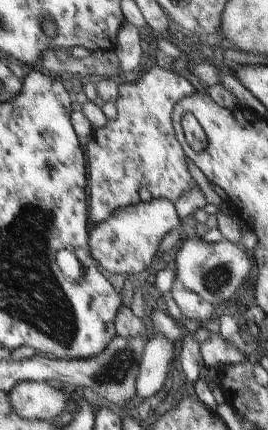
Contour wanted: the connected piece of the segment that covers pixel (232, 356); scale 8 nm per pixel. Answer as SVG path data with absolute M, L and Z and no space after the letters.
M221 334L209 336L206 341L199 343L199 349L207 368L221 369L225 364L241 363L247 357L245 351L223 339Z

